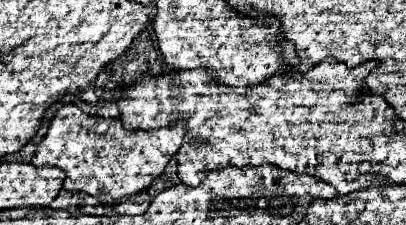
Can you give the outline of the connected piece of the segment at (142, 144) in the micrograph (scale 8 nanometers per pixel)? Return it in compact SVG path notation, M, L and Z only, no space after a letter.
M64 104L50 120L48 134L38 144L32 164L58 166L68 172L64 186L68 192L86 192L96 196L102 204L114 204L124 196L144 192L178 152L184 134L185 121L150 131L130 130L124 128L118 118L90 116L74 104Z

